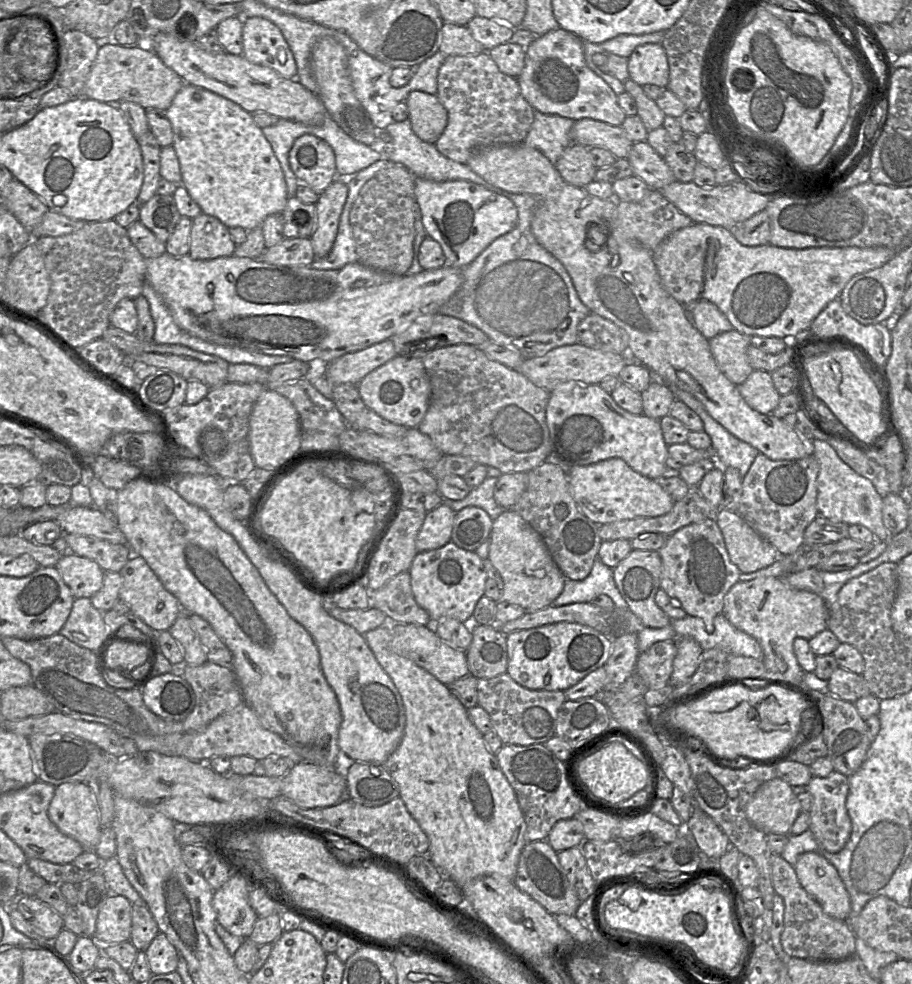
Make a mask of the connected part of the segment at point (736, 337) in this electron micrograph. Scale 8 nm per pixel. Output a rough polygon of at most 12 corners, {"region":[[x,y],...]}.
{"region":[[733,329],[708,342],[719,370],[733,384],[754,371],[750,338]]}

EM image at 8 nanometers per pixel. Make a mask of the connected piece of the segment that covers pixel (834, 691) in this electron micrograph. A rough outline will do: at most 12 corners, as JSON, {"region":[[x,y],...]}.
{"region":[[838,667],[829,693],[855,703],[871,695],[862,675]]}

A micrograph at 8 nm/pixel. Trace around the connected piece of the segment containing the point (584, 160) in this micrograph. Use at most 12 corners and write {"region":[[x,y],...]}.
{"region":[[574,143],[555,167],[565,182],[584,188],[598,169],[589,148]]}

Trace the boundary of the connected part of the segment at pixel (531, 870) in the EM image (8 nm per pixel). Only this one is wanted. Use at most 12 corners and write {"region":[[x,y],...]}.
{"region":[[546,840],[521,851],[514,885],[552,915],[582,903]]}

